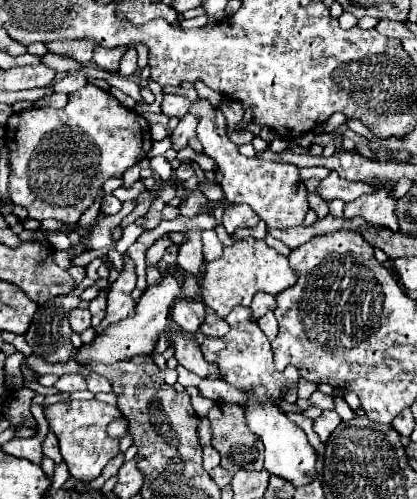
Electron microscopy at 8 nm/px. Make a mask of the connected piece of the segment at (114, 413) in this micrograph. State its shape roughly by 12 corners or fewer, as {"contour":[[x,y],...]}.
{"contour":[[102,401],[44,409],[70,475],[96,479],[120,453],[108,437],[122,419]]}

